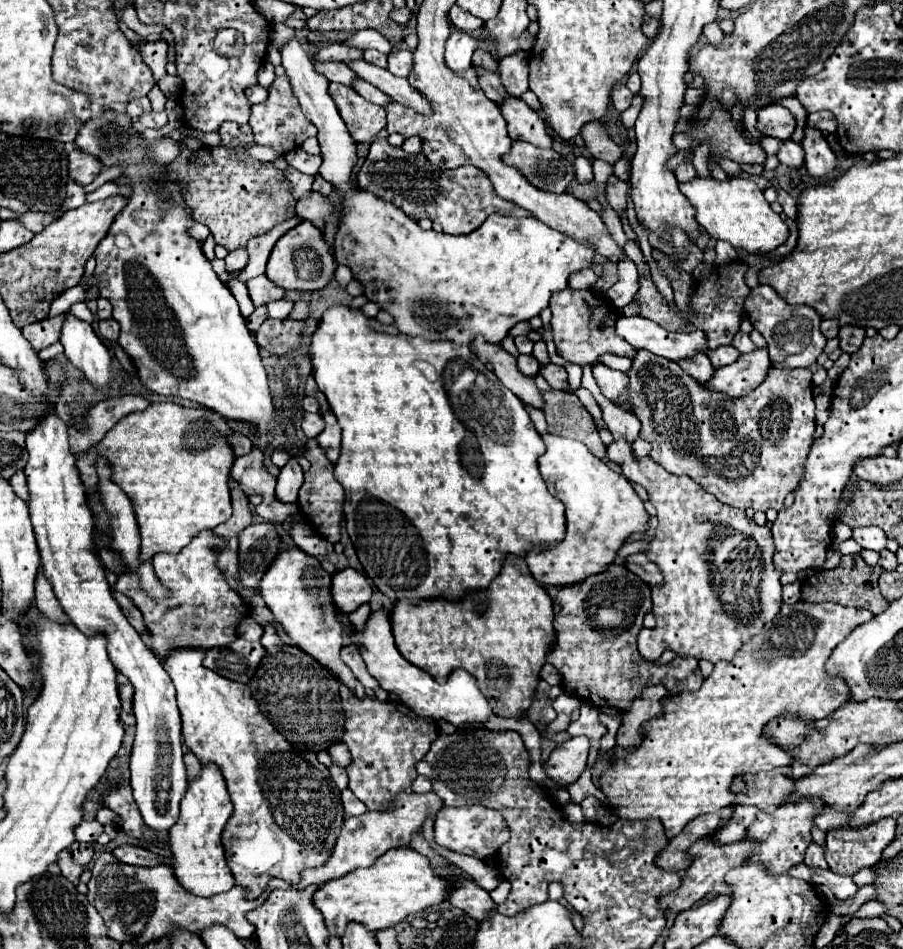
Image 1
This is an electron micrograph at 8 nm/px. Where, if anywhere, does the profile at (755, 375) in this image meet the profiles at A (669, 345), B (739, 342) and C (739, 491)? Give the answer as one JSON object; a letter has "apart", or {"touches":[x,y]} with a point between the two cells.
{"A":"apart","B":{"touches":[750,351]},"C":{"touches":[739,396]}}

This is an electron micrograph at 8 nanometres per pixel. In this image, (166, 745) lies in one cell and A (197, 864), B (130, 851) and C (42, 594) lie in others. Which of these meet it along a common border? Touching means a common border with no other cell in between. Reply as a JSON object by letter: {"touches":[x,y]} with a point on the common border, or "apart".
{"A":{"touches":[179,808]},"B":"apart","C":{"touches":[55,596]}}

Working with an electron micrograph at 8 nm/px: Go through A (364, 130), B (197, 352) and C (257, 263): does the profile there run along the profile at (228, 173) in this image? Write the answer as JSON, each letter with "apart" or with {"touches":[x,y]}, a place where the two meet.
{"A":"apart","B":{"touches":[185,201]},"C":{"touches":[270,229]}}

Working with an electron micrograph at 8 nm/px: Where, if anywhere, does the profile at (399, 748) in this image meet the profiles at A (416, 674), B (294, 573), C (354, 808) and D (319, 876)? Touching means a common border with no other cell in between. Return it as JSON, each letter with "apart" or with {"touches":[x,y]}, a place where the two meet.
{"A":{"touches":[415,712]},"B":{"touches":[347,687]},"C":{"touches":[358,798]},"D":{"touches":[391,803]}}

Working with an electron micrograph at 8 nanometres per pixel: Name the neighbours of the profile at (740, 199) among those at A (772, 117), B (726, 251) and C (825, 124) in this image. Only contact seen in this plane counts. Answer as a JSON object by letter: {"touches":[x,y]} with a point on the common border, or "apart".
{"A":"apart","B":{"touches":[728,242]},"C":"apart"}

